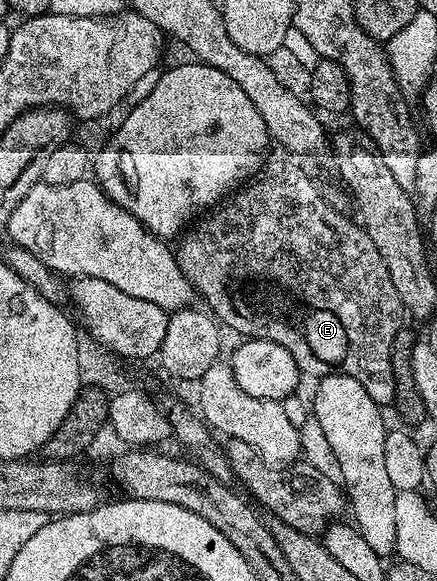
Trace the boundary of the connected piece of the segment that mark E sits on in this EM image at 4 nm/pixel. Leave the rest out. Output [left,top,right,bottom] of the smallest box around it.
[178,157,402,408]

